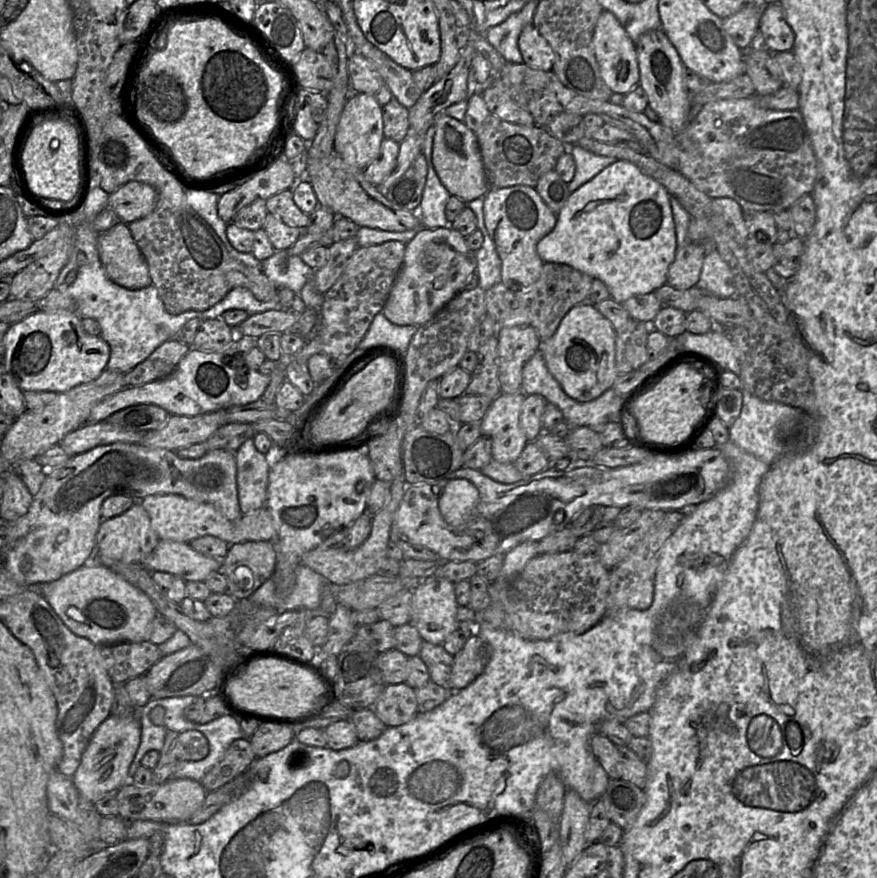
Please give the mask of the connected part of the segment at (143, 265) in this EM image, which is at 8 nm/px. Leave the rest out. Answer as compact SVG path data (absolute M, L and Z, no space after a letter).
M119 222L99 233L98 251L106 275L115 284L129 290L138 290L152 284L148 264L128 224Z

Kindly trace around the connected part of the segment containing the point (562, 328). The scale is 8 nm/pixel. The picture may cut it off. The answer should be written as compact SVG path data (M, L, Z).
M582 303L573 307L561 320L555 334L546 341L540 341L549 372L561 385L565 393L579 402L598 398L618 377L615 363L616 331L594 305Z

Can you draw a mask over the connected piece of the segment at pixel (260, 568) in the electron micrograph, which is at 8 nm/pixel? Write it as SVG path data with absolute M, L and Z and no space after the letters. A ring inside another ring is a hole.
M270 541L231 544L221 560L220 572L226 577L228 593L236 600L248 598L272 577L276 552Z

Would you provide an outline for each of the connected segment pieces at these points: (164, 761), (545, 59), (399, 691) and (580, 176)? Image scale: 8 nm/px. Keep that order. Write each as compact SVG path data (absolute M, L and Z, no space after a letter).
M196 730L169 732L159 752L159 761L152 769L154 784L169 780L176 771L177 763L205 758L209 753L209 744L207 739Z
M533 24L522 29L518 39L518 47L527 66L533 69L552 71L553 50Z
M405 682L386 685L370 708L386 727L405 724L418 713L415 689Z
M572 145L568 150L575 162L574 176L568 184L570 193L576 191L580 186L591 180L603 169L617 161L612 157L596 155L578 145Z

